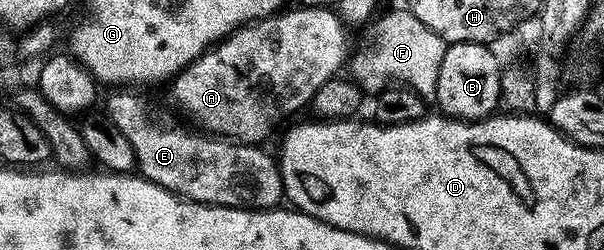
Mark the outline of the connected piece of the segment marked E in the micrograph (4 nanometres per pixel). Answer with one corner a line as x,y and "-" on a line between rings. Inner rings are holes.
114,92
110,99
106,102
106,110
110,113
109,125
121,137
125,138
135,152
135,160
137,162
136,170
143,178
147,178
149,182
154,182
157,186
163,186
165,190
170,190
173,194
183,198
189,198
191,202
204,202
207,206
239,206
242,210
273,210
279,205
278,201
283,201
284,191
282,189
282,172
279,163
273,158
264,156
261,152
261,145
243,144
237,140
212,140
211,135
206,132
199,132
197,129
189,128
185,130
182,126
166,126
166,122
162,118
150,118
150,114
146,111
146,102
138,95
138,92

